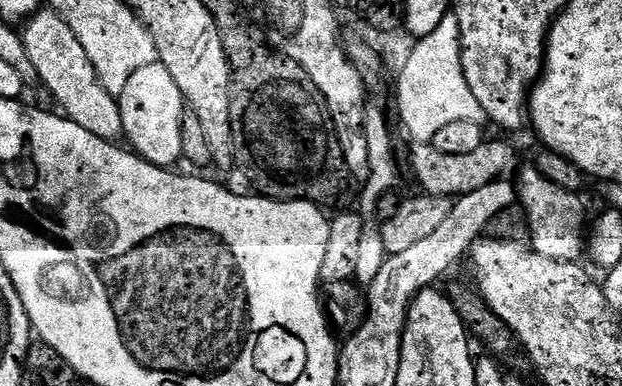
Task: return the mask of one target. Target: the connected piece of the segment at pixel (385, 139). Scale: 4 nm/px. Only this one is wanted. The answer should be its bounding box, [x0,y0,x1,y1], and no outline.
[353,100,397,286]

